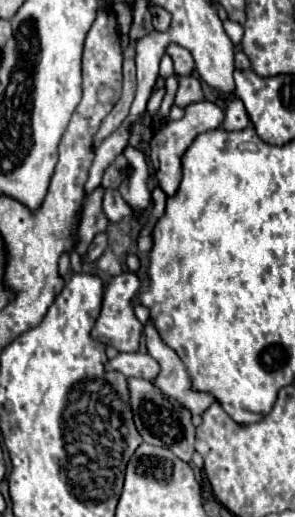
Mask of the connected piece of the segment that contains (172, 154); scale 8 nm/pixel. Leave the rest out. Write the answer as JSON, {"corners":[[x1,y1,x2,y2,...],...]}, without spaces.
{"corners":[[197,102,187,106,185,116,177,122,167,122,167,126,163,126,161,130,157,130,149,142,151,148,151,162,155,168,155,176,159,180,159,188,167,194,167,198,171,198,181,182,181,156,185,154,185,150,191,146,191,142,201,134,201,132,209,132,219,128,223,122,223,110,215,104,215,102]]}

